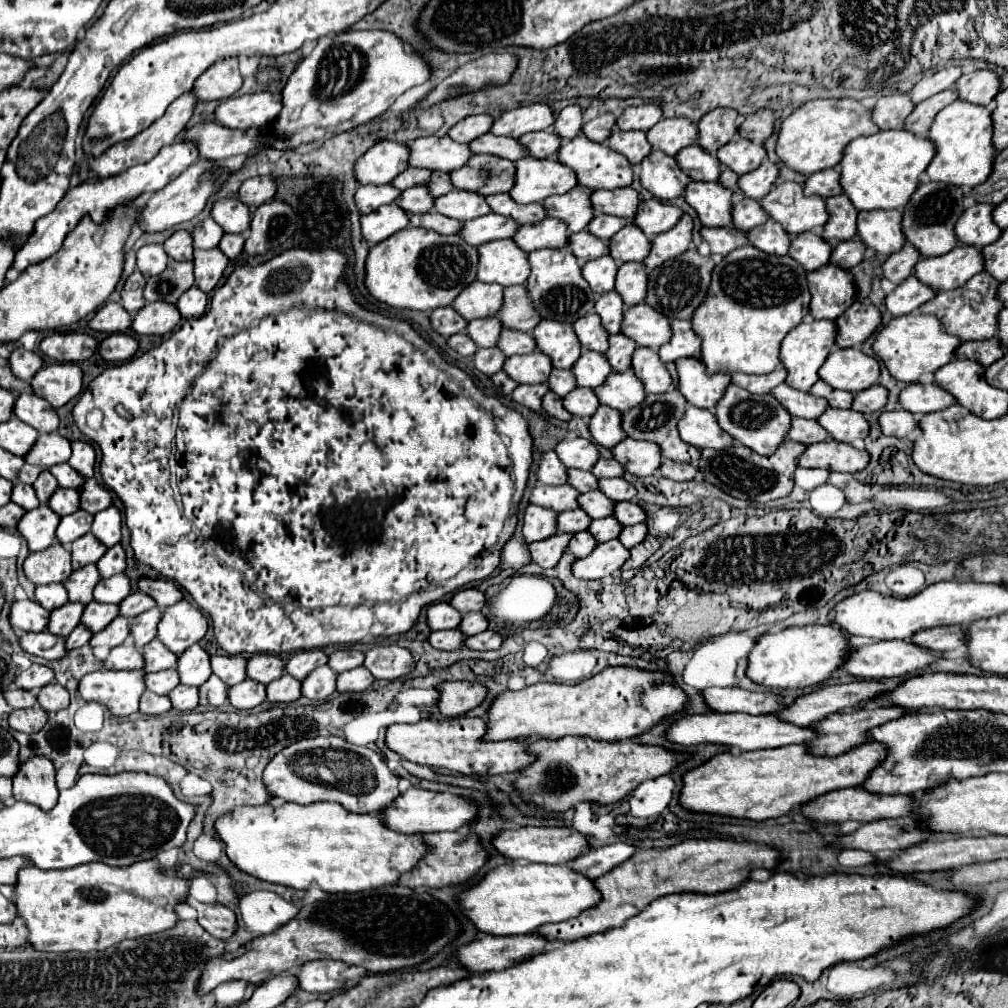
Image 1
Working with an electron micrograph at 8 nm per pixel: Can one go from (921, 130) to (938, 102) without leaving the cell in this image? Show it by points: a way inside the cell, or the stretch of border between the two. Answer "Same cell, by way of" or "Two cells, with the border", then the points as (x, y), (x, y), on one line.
Same cell, by way of (927, 114)

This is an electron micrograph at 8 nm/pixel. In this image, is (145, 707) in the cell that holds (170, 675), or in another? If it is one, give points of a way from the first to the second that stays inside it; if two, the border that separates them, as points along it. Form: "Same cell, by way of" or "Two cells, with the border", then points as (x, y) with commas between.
Two cells, with the border (145, 690), (152, 691), (152, 693), (155, 693), (156, 695), (168, 696)

